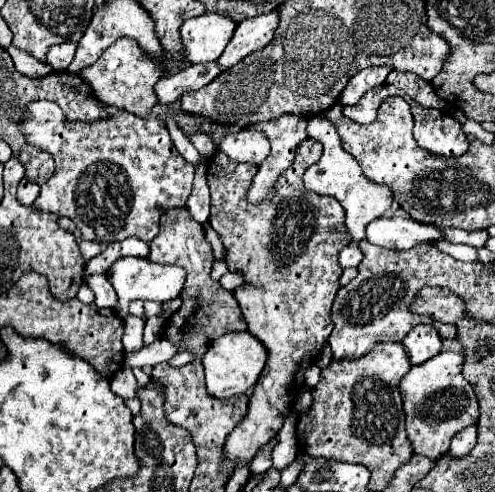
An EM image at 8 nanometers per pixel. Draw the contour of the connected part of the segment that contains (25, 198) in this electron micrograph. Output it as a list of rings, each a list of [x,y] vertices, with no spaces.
[[[22,179],[22,183],[18,185],[18,193],[16,193],[16,199],[24,205],[32,205],[36,201],[36,197],[40,195],[40,185],[36,183],[30,183],[28,179]]]

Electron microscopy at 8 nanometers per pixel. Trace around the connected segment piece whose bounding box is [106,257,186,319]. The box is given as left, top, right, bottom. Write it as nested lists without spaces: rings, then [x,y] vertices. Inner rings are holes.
[[[122,257],[118,259],[106,273],[108,281],[112,283],[116,295],[118,295],[118,305],[116,305],[116,313],[120,319],[124,319],[128,315],[128,305],[136,299],[140,301],[172,301],[180,295],[182,287],[184,287],[184,277],[186,271],[178,265],[158,265],[152,263],[150,259],[140,259],[140,257]]]

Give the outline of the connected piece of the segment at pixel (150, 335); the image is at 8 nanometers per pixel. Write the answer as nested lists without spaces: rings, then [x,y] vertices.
[[[160,317],[148,319],[148,323],[146,323],[146,327],[144,327],[144,337],[142,337],[144,345],[150,345],[150,343],[154,343],[156,339],[160,339],[160,337],[162,337],[162,329],[164,329],[164,321],[162,321]]]

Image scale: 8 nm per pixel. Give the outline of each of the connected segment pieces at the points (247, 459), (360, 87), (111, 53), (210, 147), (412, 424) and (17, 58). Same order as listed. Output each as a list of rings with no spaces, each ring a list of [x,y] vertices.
[[[310,137],[298,145],[294,163],[276,181],[276,207],[258,207],[242,201],[242,185],[252,181],[258,171],[256,165],[232,161],[222,151],[216,151],[208,159],[206,179],[212,193],[210,227],[228,249],[228,271],[242,273],[244,277],[234,297],[248,323],[248,331],[268,351],[266,367],[250,397],[248,413],[226,437],[224,461],[234,463],[232,471],[248,467],[258,449],[278,435],[298,389],[304,385],[304,371],[322,353],[334,327],[330,309],[342,275],[338,253],[352,241],[352,235],[344,225],[344,211],[336,198],[308,193],[304,199],[302,175],[308,165],[318,162],[322,152],[322,144]]]
[[[368,67],[368,69],[358,71],[358,73],[350,79],[350,83],[346,85],[346,89],[342,91],[340,103],[342,103],[342,105],[356,105],[366,91],[382,85],[382,83],[386,81],[386,75],[388,75],[390,71],[392,71],[392,67]]]
[[[118,39],[100,55],[100,59],[94,65],[82,69],[80,77],[86,83],[90,83],[92,91],[106,105],[126,109],[128,113],[134,113],[138,117],[148,117],[152,107],[158,105],[154,85],[158,83],[158,79],[164,77],[166,69],[168,69],[168,61],[162,63],[156,57],[144,53],[138,47],[138,43],[134,43],[134,39]]]
[[[194,133],[194,135],[190,137],[190,141],[192,141],[192,145],[200,151],[200,155],[202,155],[204,159],[208,159],[208,155],[212,155],[214,149],[216,149],[216,145],[212,143],[212,139],[210,139],[206,133]]]
[[[440,353],[430,361],[416,365],[400,381],[400,393],[404,399],[406,433],[414,447],[414,453],[440,459],[450,449],[450,439],[464,427],[478,423],[478,401],[474,389],[462,375],[464,357],[458,353]]]
[[[11,44],[6,50],[14,61],[14,67],[18,73],[26,77],[44,77],[52,73],[52,67],[48,67],[48,63],[38,63],[38,59],[20,51],[16,45]]]

